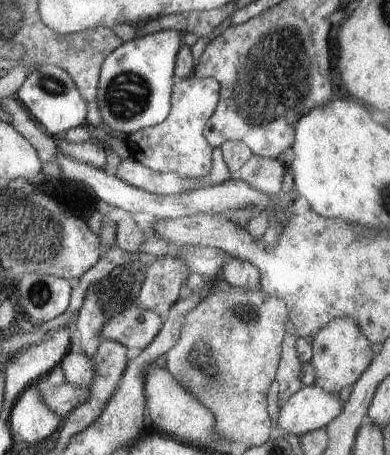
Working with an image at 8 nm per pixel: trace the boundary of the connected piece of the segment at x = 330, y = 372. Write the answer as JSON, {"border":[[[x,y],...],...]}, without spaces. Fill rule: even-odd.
{"border":[[[336,316],[328,324],[324,324],[312,340],[310,364],[314,368],[314,386],[322,388],[324,392],[338,394],[342,388],[354,386],[354,382],[360,378],[360,374],[364,374],[372,358],[374,354],[370,342],[366,340],[358,324],[348,316]]]}

